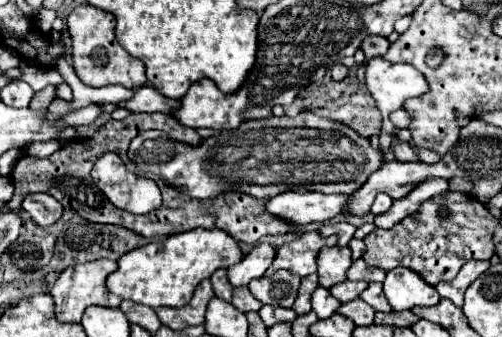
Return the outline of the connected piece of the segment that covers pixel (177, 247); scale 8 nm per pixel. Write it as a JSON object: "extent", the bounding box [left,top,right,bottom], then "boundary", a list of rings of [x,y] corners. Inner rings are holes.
{"extent":[107,228,243,308],"boundary":[[[195,228],[123,254],[119,258],[119,268],[107,276],[107,290],[123,300],[133,300],[151,308],[181,308],[189,304],[201,280],[211,278],[215,270],[229,268],[241,260],[243,252],[227,232],[221,232],[219,228]]]}

